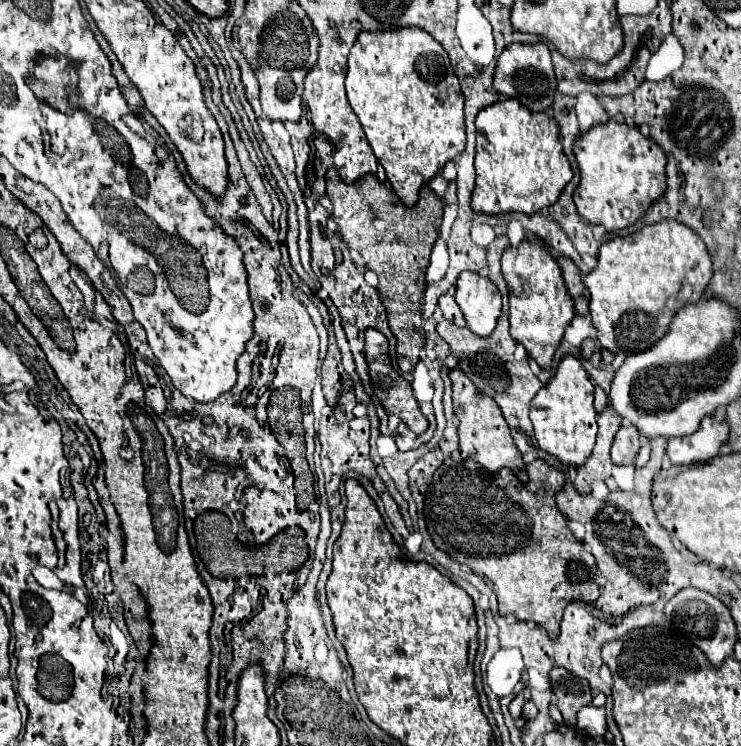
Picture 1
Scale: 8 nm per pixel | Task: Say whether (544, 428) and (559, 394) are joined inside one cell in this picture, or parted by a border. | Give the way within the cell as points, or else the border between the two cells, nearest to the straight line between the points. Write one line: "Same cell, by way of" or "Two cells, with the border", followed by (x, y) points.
Same cell, by way of (556, 411)

